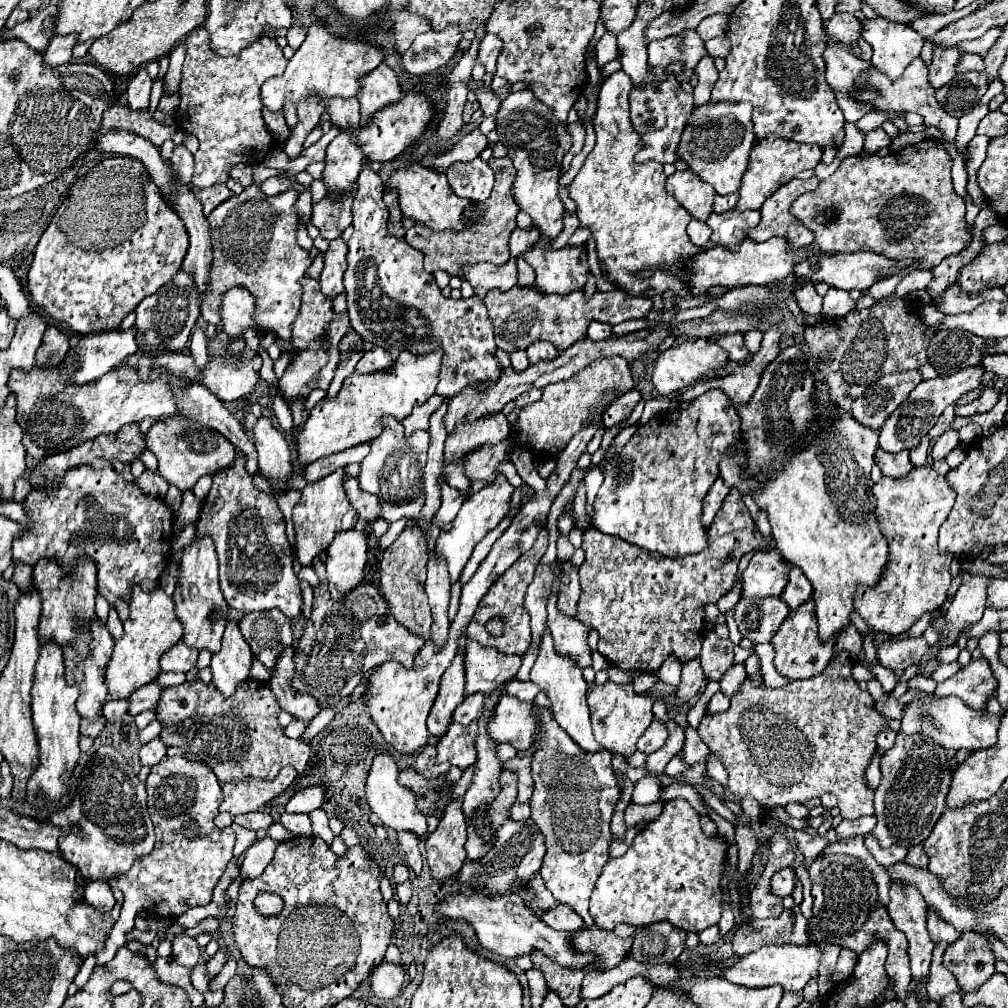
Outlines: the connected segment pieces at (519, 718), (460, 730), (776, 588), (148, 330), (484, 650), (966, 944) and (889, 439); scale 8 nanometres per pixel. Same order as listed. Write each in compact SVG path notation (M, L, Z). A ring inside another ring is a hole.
M502 695L494 713L488 721L490 737L496 743L510 743L518 751L530 749L534 735L536 719L532 711L532 703L522 703L512 695Z
M478 721L470 723L468 727L452 723L446 735L442 735L442 739L436 745L438 749L436 763L450 761L460 769L470 767L472 763L476 763L476 745L474 745L476 737L478 737Z
M780 551L757 552L742 574L742 599L780 597L788 583L788 567Z
M178 271L178 275L162 287L162 291L156 291L154 295L146 297L136 307L136 339L138 347L144 353L160 353L160 351L172 351L180 353L190 339L192 327L196 325L200 317L200 303L198 303L198 291L194 291L194 281L184 273Z
M474 641L466 645L466 695L492 693L502 683L514 679L520 657L506 655L494 647L480 647Z
M972 931L962 933L954 943L948 945L942 965L956 975L958 985L964 991L980 987L996 971L994 953L988 939Z
M972 365L972 367L966 367L966 369L960 369L952 375L942 375L942 377L936 377L936 379L930 379L930 381L922 381L910 395L908 399L904 399L898 407L898 411L894 411L894 415L884 423L882 431L880 431L880 441L878 441L878 447L884 449L884 451L890 451L890 453L896 453L896 451L902 451L902 449L912 449L920 443L920 437L926 435L932 425L936 423L936 419L940 417L940 413L952 405L954 401L958 401L964 393L968 391L974 391L982 385L982 375L986 373L984 365Z

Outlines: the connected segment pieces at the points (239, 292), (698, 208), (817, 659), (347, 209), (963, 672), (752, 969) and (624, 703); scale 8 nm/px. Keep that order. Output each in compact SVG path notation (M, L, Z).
M230 287L226 293L222 293L220 319L230 337L242 337L246 329L258 329L254 323L254 313L254 295L244 287Z
M690 169L676 171L674 175L670 175L666 181L666 189L698 221L706 221L714 209L716 191Z
M808 599L806 603L802 603L800 607L796 607L788 613L788 617L784 619L778 633L772 639L772 647L776 653L774 667L780 675L784 675L788 679L808 679L808 677L824 671L824 667L830 663L834 639L830 643L820 643L818 625L814 619L814 601Z
M354 191L340 201L334 201L334 197L328 195L314 205L312 225L320 229L320 237L332 241L342 235L342 231L352 223L352 203Z
M972 659L966 667L962 667L954 677L938 683L938 697L960 697L972 709L984 709L988 695L996 689L996 677L986 659Z
M766 945L746 957L740 957L738 963L724 969L722 977L736 985L746 987L770 987L782 985L784 991L802 991L810 979L818 979L820 961L824 951L816 945Z
M594 681L588 687L588 707L590 707L590 719L592 719L596 741L610 753L616 753L624 761L628 761L636 751L636 741L640 739L640 735L643 735L654 718L652 697L646 693L638 695L632 689L632 683L606 681L604 685L600 685Z

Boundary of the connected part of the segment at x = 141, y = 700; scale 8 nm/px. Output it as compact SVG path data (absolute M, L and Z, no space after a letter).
M148 683L144 687L140 687L138 691L134 691L134 695L130 695L130 707L128 707L128 713L132 715L138 715L146 709L154 709L160 701L160 695L162 695L162 687L158 683Z

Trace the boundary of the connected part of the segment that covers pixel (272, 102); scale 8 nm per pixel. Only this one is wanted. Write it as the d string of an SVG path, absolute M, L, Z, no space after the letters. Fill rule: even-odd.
M312 25L306 33L304 43L292 59L288 61L288 67L282 75L270 77L262 85L262 103L272 111L284 111L284 103L292 101L298 105L300 101L308 101L312 97L318 97L322 101L330 101L334 97L350 99L356 97L360 91L360 79L374 71L382 63L384 53L364 41L348 41L348 39L338 39L330 35L322 25Z

